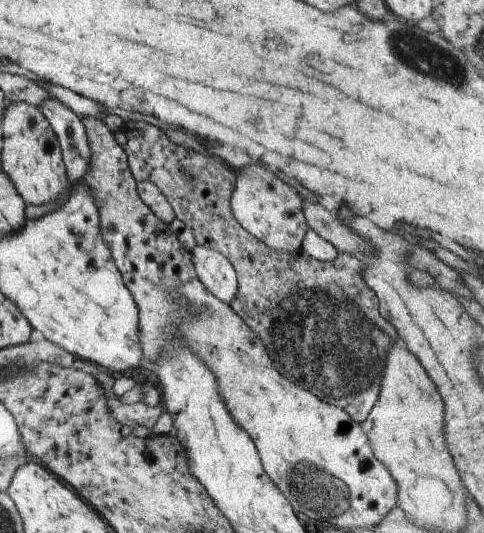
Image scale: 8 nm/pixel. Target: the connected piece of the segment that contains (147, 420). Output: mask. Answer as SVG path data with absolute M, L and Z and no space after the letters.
M104 390L107 410L111 416L127 431L136 428L151 429L156 421L164 413L162 405L156 407L147 406L145 403L134 405L123 404L116 396L107 396Z

